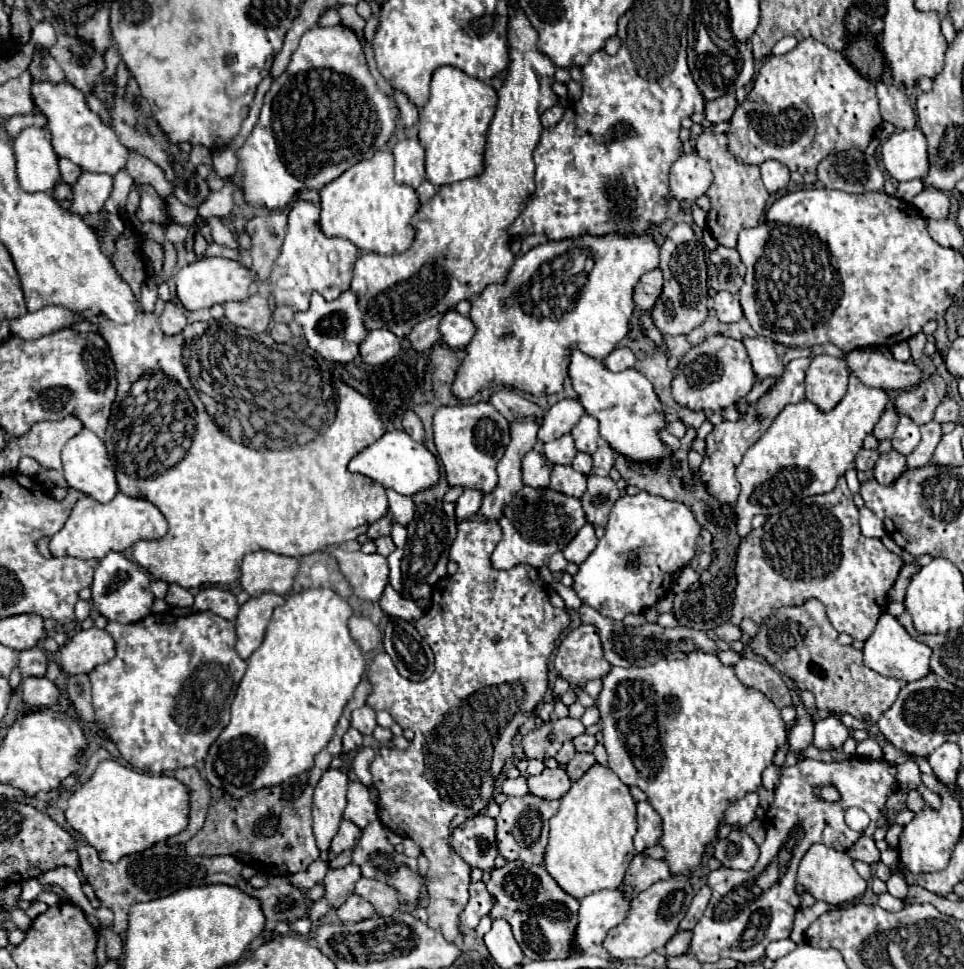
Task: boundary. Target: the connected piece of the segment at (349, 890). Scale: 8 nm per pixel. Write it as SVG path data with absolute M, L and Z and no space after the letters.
M347 864L341 870L329 870L327 876L323 878L325 898L329 906L337 908L339 904L343 904L343 900L347 900L347 896L353 894L355 882L359 878L361 878L361 872L359 872L359 866L355 864Z

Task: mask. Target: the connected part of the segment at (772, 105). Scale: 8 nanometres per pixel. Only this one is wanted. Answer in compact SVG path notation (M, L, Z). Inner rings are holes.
M805 38L789 54L771 56L761 66L761 70L755 76L751 92L731 118L727 138L729 138L729 152L741 164L759 166L765 160L777 160L785 164L791 172L807 174L815 172L817 164L831 152L847 152L851 148L865 150L879 124L881 114L877 106L875 84L857 74L857 70L849 64L843 52L831 50L815 38ZM799 102L805 102L807 108L811 110L811 124L803 134L799 134Z

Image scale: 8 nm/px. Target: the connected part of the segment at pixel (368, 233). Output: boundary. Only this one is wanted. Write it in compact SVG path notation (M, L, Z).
M379 150L379 152L375 152L373 158L357 162L355 166L345 170L337 180L323 186L319 196L321 196L319 226L325 236L347 238L357 248L377 252L377 254L401 254L411 246L413 230L409 228L409 220L413 218L413 214L419 208L419 198L413 188L397 184L393 180L393 154L389 150Z

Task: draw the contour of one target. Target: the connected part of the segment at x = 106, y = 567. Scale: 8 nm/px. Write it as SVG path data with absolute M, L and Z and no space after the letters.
M109 552L95 570L95 578L91 584L91 602L95 610L101 616L105 616L109 622L133 624L133 622L143 620L143 616L151 614L151 604L155 596L149 584L151 584L151 578L139 564L135 564L133 560L127 560L119 552Z

